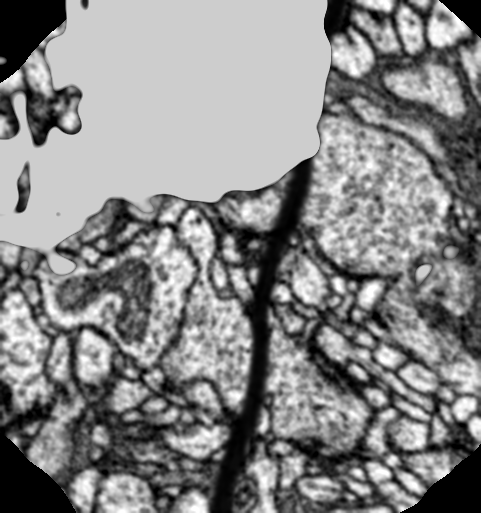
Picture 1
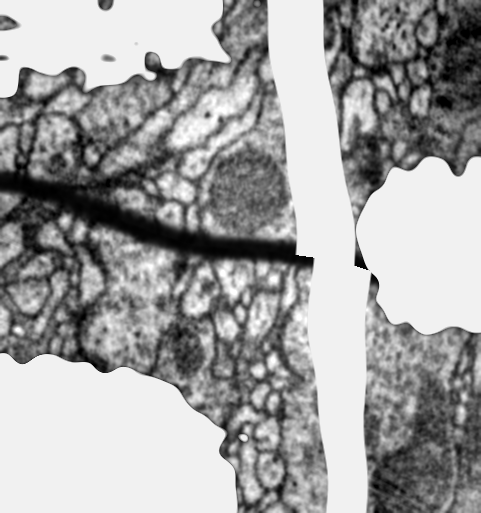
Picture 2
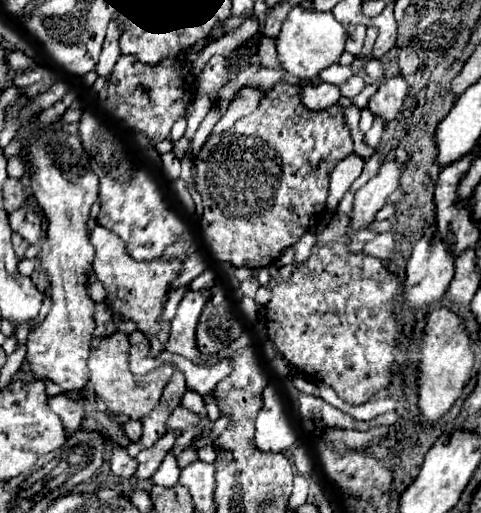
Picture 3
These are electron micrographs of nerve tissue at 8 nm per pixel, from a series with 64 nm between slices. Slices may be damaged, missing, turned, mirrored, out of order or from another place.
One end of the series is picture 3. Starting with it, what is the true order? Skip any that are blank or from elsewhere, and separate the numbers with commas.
3, 1, 2

